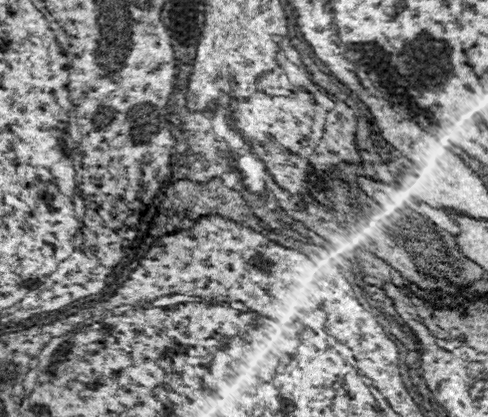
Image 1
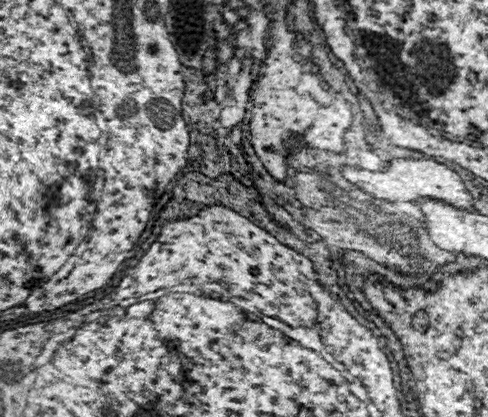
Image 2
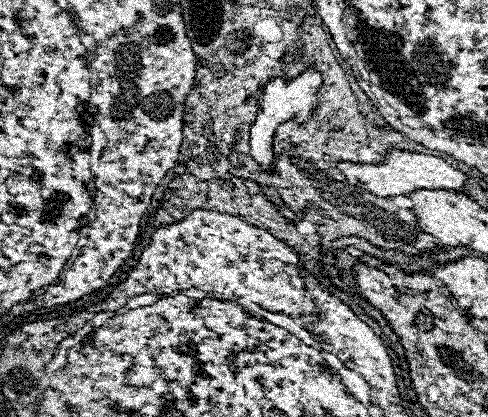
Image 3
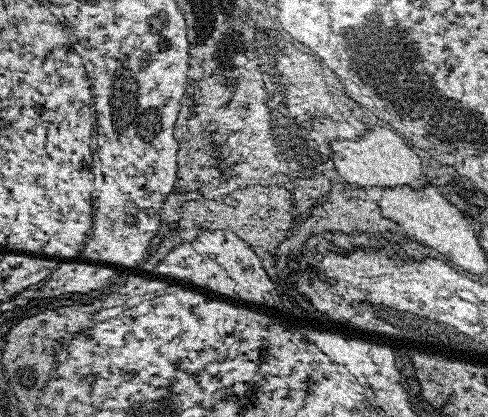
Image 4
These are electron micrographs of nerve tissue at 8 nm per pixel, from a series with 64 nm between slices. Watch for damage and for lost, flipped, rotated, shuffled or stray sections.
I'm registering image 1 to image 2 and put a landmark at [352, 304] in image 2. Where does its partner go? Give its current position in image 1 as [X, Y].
[358, 291]

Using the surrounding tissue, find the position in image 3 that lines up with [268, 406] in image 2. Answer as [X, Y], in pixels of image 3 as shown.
[274, 402]

